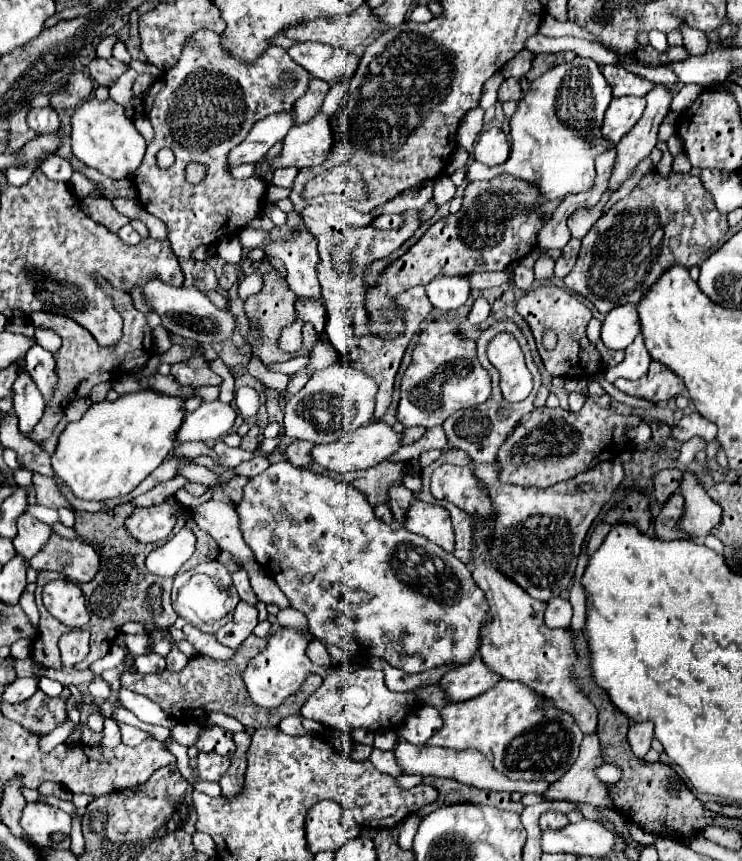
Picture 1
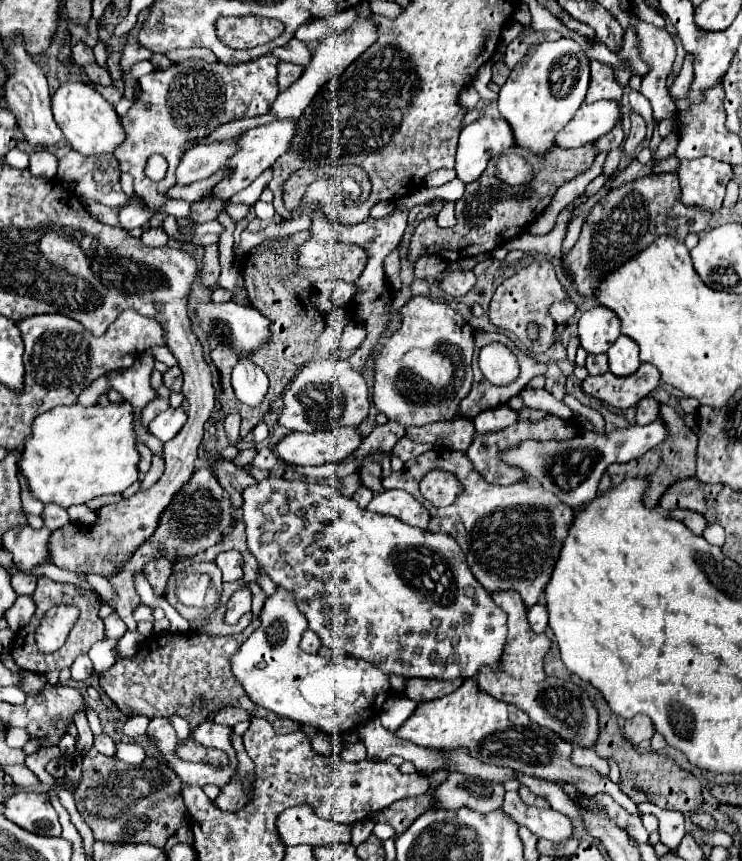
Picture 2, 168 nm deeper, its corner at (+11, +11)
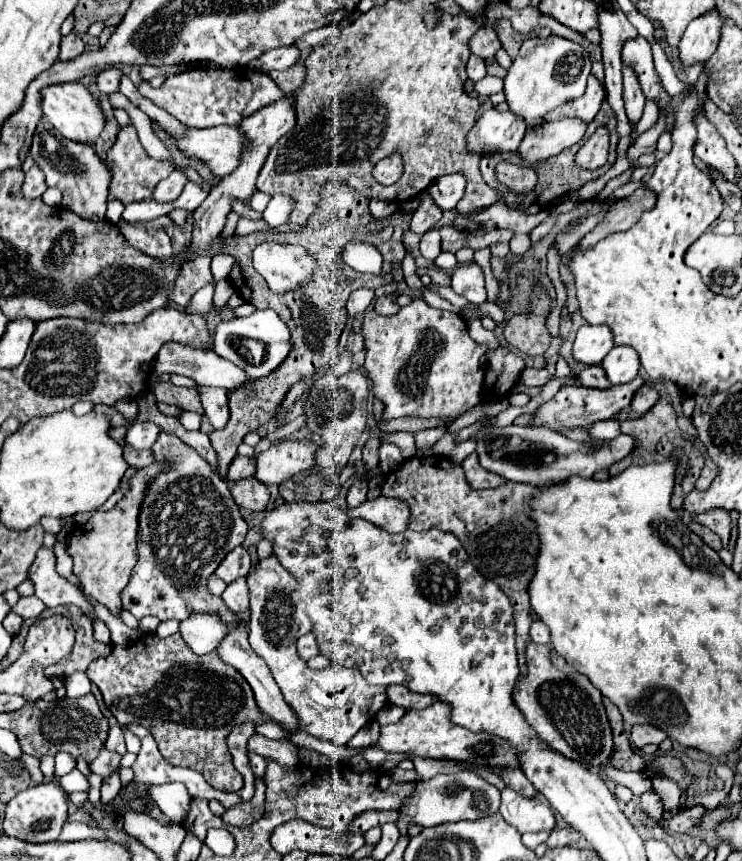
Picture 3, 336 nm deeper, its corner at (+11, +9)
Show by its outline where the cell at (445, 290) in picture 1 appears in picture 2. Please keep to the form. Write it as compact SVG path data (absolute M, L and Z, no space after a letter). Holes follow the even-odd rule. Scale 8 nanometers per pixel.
M462 271L462 273L446 273L440 285L448 295L460 297L466 295L474 287L474 283L476 283L476 275L472 271Z

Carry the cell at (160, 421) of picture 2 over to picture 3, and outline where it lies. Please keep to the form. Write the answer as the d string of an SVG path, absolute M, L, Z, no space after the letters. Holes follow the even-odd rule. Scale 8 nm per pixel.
M136 423L136 425L128 427L126 443L134 449L150 449L156 443L160 433L162 433L162 427L158 427L154 423Z

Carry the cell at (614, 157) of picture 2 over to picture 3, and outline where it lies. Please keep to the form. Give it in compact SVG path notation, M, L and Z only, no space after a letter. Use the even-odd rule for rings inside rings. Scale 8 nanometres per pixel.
M646 101L646 105L644 105L644 115L642 115L642 119L634 125L632 139L636 139L638 135L642 135L642 133L648 131L650 127L654 127L656 121L658 121L658 103L656 103L656 101Z

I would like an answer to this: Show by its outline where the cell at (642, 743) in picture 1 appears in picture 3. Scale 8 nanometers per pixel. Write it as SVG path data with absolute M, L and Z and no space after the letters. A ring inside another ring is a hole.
M634 725L632 727L632 733L630 733L630 741L634 743L634 747L642 747L646 743L662 743L666 739L664 731L660 731L658 727L654 725Z

